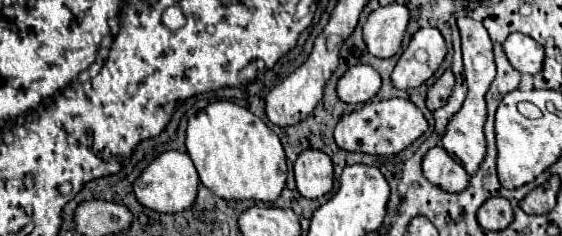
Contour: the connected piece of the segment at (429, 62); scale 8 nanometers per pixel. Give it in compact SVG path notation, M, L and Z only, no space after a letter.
M419 28L409 46L399 56L395 70L391 74L391 84L395 88L417 88L429 80L441 66L447 54L445 40L437 28Z

